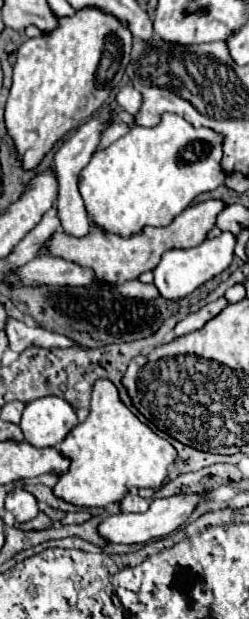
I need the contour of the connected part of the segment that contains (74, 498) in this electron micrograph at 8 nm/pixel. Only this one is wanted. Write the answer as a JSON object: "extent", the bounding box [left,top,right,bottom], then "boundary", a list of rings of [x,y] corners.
{"extent":[53,379,177,507],"boundary":[[[109,379],[93,385],[89,417],[79,423],[59,445],[61,453],[71,459],[69,471],[59,477],[53,493],[73,505],[105,507],[119,503],[129,489],[159,489],[169,467],[177,459],[175,447],[141,423],[121,401],[117,387]]]}

